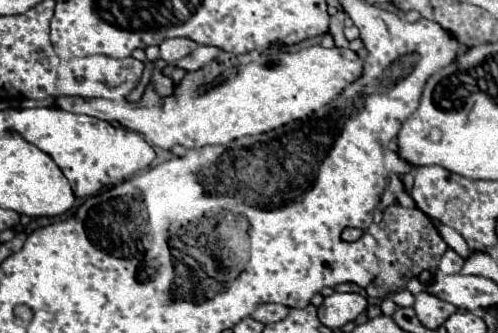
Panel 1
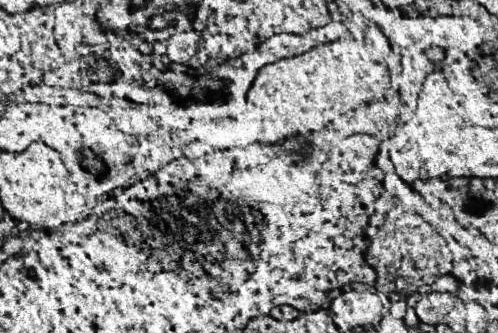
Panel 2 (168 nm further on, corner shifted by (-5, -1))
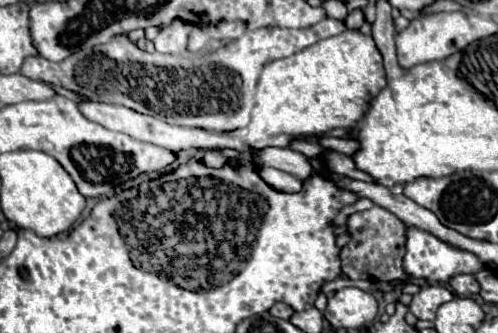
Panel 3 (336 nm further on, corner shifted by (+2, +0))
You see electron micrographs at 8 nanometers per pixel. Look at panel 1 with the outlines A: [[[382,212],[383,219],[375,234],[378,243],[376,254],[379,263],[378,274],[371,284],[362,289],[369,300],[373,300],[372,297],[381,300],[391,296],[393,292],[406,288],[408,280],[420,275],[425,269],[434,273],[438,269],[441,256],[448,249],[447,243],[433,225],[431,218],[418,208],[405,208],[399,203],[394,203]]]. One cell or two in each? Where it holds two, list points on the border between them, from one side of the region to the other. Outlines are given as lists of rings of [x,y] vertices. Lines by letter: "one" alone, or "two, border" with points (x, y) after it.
A: one

